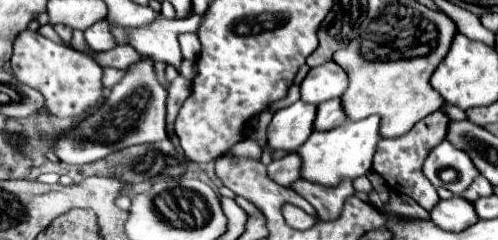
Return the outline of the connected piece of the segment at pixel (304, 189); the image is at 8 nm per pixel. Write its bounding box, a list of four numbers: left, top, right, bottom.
[291,179,355,221]

